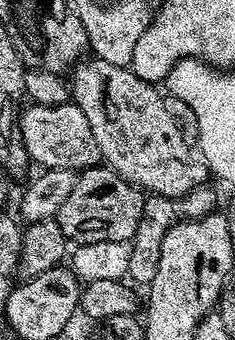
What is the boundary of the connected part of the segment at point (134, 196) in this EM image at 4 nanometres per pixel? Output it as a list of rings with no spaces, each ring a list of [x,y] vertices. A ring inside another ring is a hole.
[[[94,166],[78,175],[75,187],[67,194],[63,206],[59,206],[55,219],[66,241],[74,245],[132,241],[139,218],[143,218],[144,205],[145,196],[136,184],[130,184],[108,166]]]

